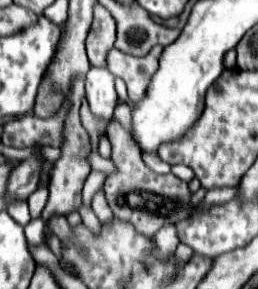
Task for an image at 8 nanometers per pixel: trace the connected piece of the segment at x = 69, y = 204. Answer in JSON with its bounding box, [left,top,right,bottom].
[42,78,92,244]

